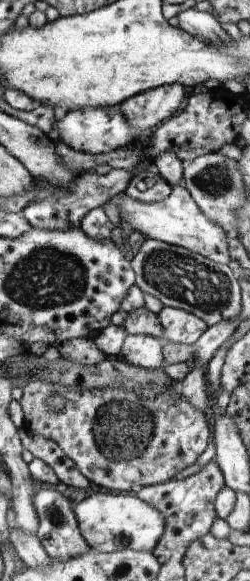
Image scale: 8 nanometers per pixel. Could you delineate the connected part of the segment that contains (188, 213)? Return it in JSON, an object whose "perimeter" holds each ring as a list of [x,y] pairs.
{"perimeter":[[[184,184],[174,185],[171,195],[166,200],[152,204],[143,203],[141,200],[132,198],[128,191],[124,192],[119,199],[119,206],[122,220],[128,224],[132,222],[132,228],[142,232],[144,236],[187,248],[217,263],[230,264],[232,260],[230,248],[228,248],[230,234],[208,218]]]}

